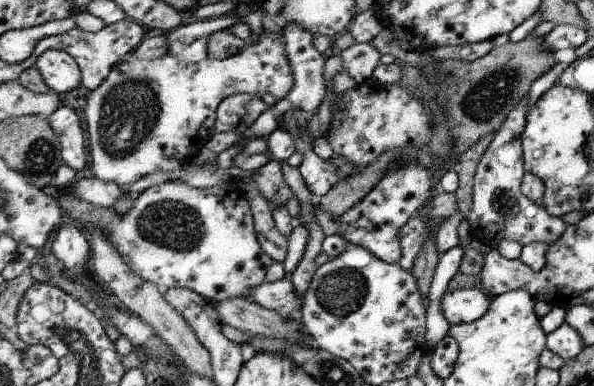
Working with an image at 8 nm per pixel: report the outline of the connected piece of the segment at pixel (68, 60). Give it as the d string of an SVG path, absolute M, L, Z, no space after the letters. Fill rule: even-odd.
M59 49L45 51L36 60L36 67L40 69L45 84L57 94L67 94L82 84L80 65L68 52Z

